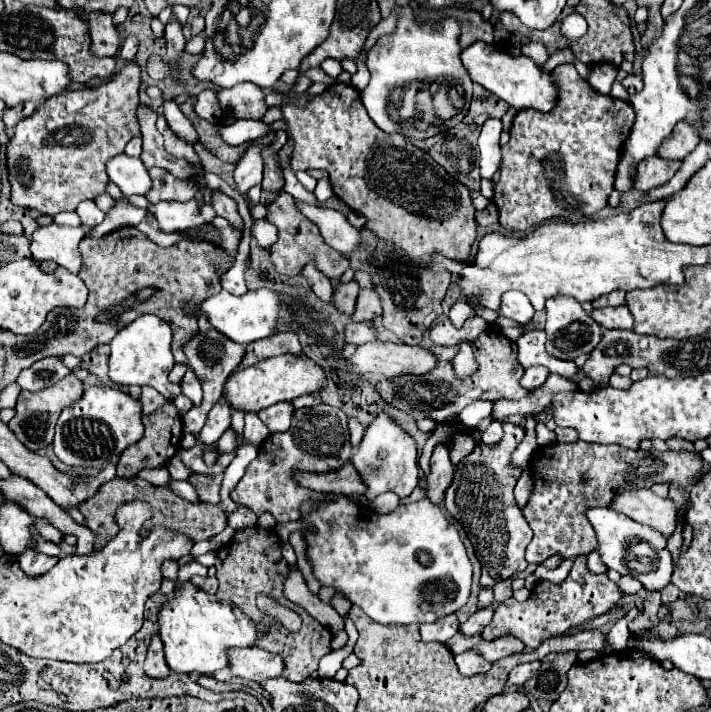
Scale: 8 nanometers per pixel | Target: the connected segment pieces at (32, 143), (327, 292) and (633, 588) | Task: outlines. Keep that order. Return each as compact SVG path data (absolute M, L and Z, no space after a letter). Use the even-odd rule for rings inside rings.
M131 61L99 87L49 97L13 127L5 161L13 205L57 215L61 211L75 211L81 201L95 199L95 195L105 191L109 183L105 161L123 153L127 141L139 135L135 119L139 73L139 65Z
M307 265L307 267L305 267L305 271L303 271L303 277L309 281L311 291L313 291L321 301L331 301L334 288L331 281L329 281L321 271L317 271L313 265Z
M629 575L621 577L619 583L617 583L617 587L619 587L619 591L623 595L635 595L637 591L641 591L641 583L635 577L629 577Z

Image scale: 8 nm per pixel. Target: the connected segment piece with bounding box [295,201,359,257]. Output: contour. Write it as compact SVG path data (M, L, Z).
M295 201L295 205L309 221L313 221L319 227L321 237L329 247L339 251L343 257L351 255L351 251L359 243L359 229L349 225L343 213L325 207L315 207L305 201Z

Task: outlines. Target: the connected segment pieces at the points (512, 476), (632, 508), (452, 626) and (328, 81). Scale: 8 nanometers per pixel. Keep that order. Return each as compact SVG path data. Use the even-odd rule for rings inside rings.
M505 421L503 423L503 439L499 445L477 445L457 467L455 477L449 489L445 491L445 509L453 519L457 519L483 567L481 587L493 587L495 583L521 573L527 567L525 547L529 545L533 533L525 517L521 517L521 509L515 503L513 487L521 477L521 469L509 463L511 453L523 439L523 427Z
M639 489L639 491L631 491L631 493L629 491L617 493L617 499L613 499L611 507L615 511L631 517L637 523L657 529L665 539L669 539L673 535L675 525L677 525L675 503L669 497L667 499L657 497L649 489ZM669 519L671 519L671 523L669 523Z
M455 615L441 617L441 621L419 627L423 641L437 641L437 643L447 643L457 633L457 629L459 629L459 621Z
M310 68L303 75L308 77L313 83L322 82L328 86L331 86L336 83L336 79L329 77L322 69Z

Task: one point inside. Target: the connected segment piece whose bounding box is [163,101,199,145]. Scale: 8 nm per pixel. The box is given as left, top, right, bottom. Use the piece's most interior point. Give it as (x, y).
(178, 123)

